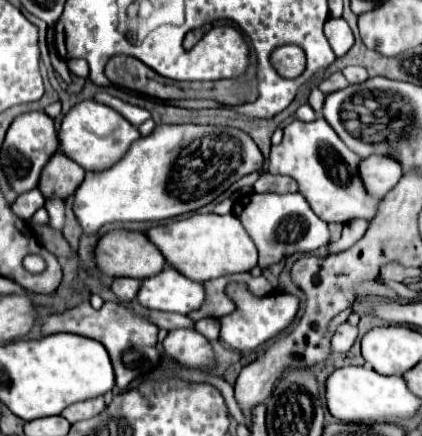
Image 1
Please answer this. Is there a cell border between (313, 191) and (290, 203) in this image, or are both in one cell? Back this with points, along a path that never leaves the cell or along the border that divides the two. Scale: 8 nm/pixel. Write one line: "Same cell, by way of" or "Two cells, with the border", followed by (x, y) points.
Two cells, with the border (298, 193), (305, 197), (313, 212), (320, 216), (321, 220), (325, 220), (328, 223)

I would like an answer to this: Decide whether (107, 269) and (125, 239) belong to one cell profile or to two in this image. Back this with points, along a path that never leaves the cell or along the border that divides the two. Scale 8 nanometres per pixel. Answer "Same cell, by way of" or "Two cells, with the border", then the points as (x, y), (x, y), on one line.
Same cell, by way of (120, 254)

